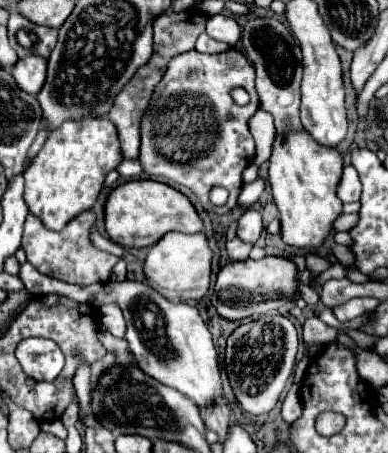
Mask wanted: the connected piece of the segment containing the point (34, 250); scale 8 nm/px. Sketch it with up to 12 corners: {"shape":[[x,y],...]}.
{"shape":[[93,211],[67,229],[29,213],[21,247],[43,275],[107,283],[119,259],[91,243]]}

